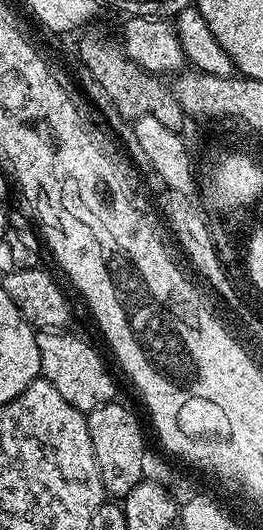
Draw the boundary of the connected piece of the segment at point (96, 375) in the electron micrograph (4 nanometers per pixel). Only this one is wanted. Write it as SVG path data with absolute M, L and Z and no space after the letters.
M42 329L36 334L36 345L42 358L41 378L47 379L77 411L89 413L100 405L115 402L114 379L106 368L104 360L90 343L85 343L78 335L66 335L62 329Z

